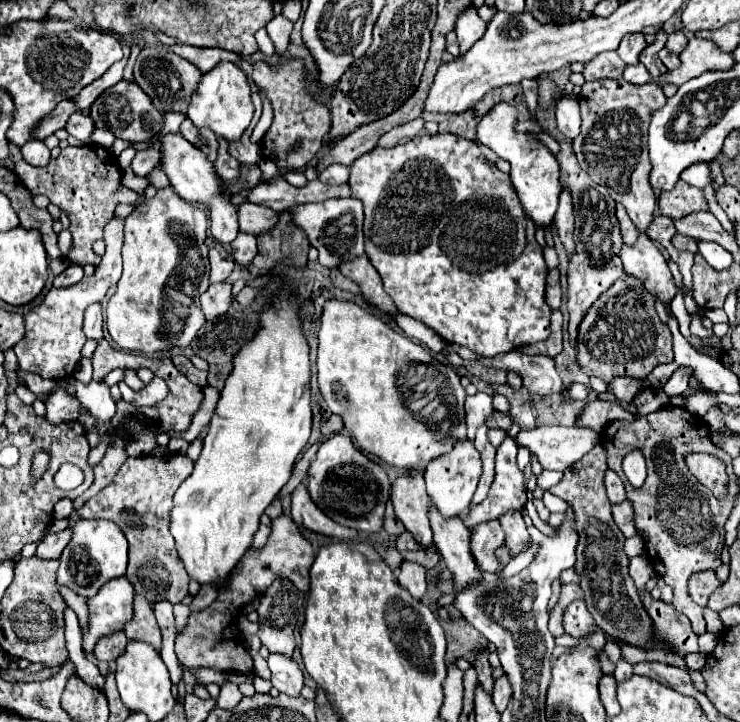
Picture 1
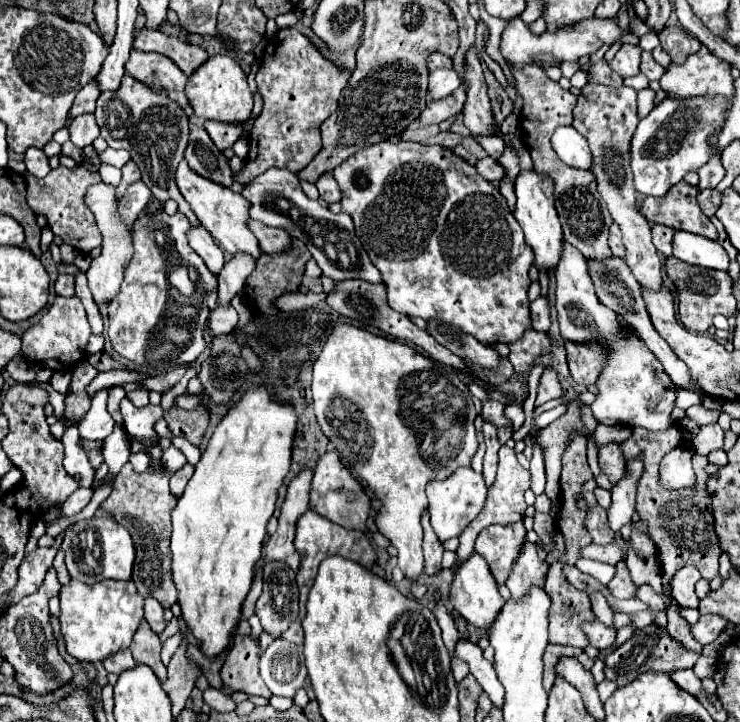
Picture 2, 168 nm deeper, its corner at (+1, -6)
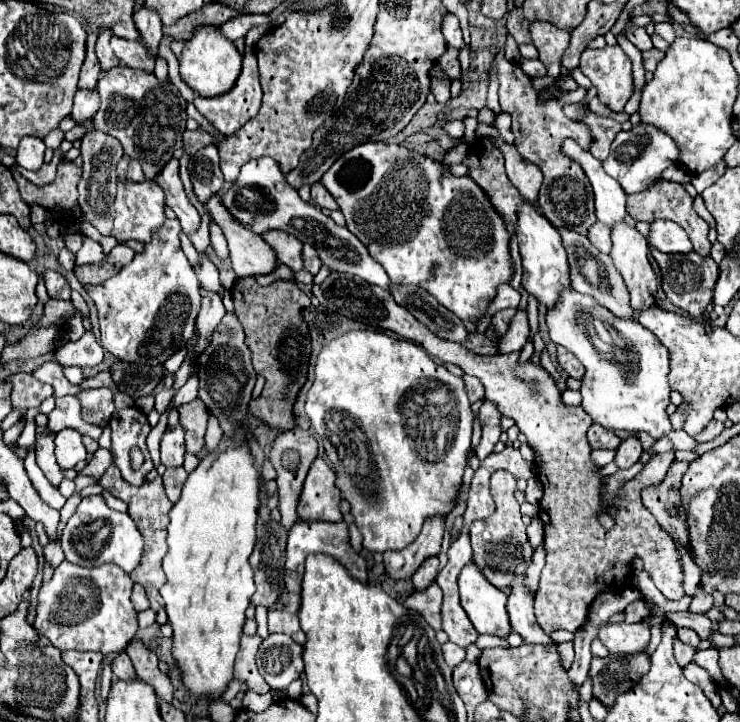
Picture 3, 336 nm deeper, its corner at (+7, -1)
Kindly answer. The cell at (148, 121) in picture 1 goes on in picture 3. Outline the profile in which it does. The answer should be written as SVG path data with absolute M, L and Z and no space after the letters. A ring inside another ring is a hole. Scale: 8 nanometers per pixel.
M123 65L103 71L99 75L97 91L101 95L101 107L95 113L95 127L117 137L125 149L125 155L137 159L145 177L153 181L173 153L183 147L187 101L173 83L163 83L153 73Z

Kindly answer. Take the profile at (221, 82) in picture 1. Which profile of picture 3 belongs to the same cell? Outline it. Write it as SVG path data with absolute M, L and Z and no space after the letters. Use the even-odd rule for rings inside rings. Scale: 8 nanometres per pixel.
M199 25L195 27L193 37L183 47L183 53L179 57L179 73L181 79L201 97L223 95L235 85L241 73L241 55L235 43L221 33L219 25Z

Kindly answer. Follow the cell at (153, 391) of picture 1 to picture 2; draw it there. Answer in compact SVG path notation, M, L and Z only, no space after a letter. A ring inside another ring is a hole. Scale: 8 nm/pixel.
M123 398L121 400L121 414L125 420L123 428L127 430L127 434L137 436L137 438L155 438L157 432L153 430L153 424L163 416L163 408L153 406L153 404L137 408L131 404L129 398Z

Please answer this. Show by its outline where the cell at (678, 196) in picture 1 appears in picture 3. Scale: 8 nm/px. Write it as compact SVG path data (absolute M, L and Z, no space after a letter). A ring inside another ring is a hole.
M657 179L657 183L653 183L653 187L649 187L649 191L641 191L641 193L633 193L627 195L627 213L635 219L635 221L655 221L655 219L669 219L675 221L677 225L681 225L685 229L685 233L689 235L689 241L693 243L693 249L699 255L709 255L711 251L711 243L707 239L707 231L709 225L693 211L693 197L677 183L667 181L667 179Z

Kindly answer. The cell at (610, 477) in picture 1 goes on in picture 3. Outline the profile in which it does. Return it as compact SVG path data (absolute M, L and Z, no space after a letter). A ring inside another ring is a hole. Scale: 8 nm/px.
M595 449L591 453L591 457L593 457L593 461L599 463L599 467L605 467L609 461L615 459L615 451L613 449Z

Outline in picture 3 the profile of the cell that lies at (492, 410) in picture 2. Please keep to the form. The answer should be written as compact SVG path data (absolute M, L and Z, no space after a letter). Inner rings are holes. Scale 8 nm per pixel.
M463 375L463 383L465 383L465 389L467 389L467 395L469 395L471 403L483 399L483 385L481 385L481 381L477 377Z

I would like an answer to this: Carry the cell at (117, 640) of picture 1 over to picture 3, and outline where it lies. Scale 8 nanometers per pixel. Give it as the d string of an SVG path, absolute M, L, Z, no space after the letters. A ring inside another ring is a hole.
M119 653L115 659L113 659L113 673L121 679L121 681L131 681L135 679L135 669L133 669L133 663L129 659L127 653Z

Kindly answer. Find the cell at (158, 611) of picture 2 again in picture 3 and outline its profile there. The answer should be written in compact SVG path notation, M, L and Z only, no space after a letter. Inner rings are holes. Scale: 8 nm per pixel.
M135 583L135 585L133 585L131 601L133 601L133 605L135 605L135 609L137 609L137 611L143 611L143 609L147 609L147 607L149 607L149 601L147 601L147 597L145 597L145 589L143 589L139 583Z

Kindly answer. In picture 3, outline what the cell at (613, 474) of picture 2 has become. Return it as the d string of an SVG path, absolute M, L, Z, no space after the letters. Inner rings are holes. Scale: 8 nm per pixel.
M591 425L587 431L587 439L591 449L617 449L621 443L621 439L613 431L601 425Z

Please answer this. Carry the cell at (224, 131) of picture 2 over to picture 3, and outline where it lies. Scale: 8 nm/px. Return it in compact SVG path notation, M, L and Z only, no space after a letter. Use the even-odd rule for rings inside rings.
M245 47L245 55L243 55L243 69L241 75L237 79L237 83L233 85L233 91L227 91L225 95L217 95L213 99L201 99L199 95L195 97L195 107L201 111L201 115L223 135L231 135L237 129L241 129L251 117L257 115L259 107L261 107L261 85L259 85L259 73L257 73L257 59L253 53L253 47Z

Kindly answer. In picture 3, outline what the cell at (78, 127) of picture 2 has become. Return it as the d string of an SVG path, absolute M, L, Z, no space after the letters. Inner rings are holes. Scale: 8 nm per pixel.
M77 89L75 93L75 105L73 105L73 119L77 125L81 125L85 119L93 117L97 113L99 99L97 99L97 89Z

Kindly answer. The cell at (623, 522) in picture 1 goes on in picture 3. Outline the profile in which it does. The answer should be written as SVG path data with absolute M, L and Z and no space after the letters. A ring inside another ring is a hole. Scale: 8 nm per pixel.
M627 437L619 447L617 447L617 457L615 463L619 465L619 469L627 469L633 463L637 463L637 459L641 457L643 449L641 449L641 441L639 437Z

